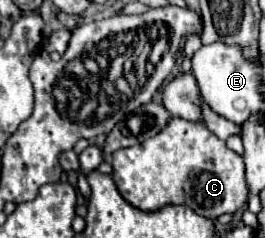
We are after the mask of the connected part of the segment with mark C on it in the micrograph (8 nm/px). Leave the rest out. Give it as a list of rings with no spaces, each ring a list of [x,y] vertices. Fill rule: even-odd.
[[[173,118],[159,136],[113,152],[113,180],[121,196],[145,212],[169,204],[189,206],[193,212],[217,220],[221,214],[235,214],[247,202],[243,158],[231,152],[205,124]]]

